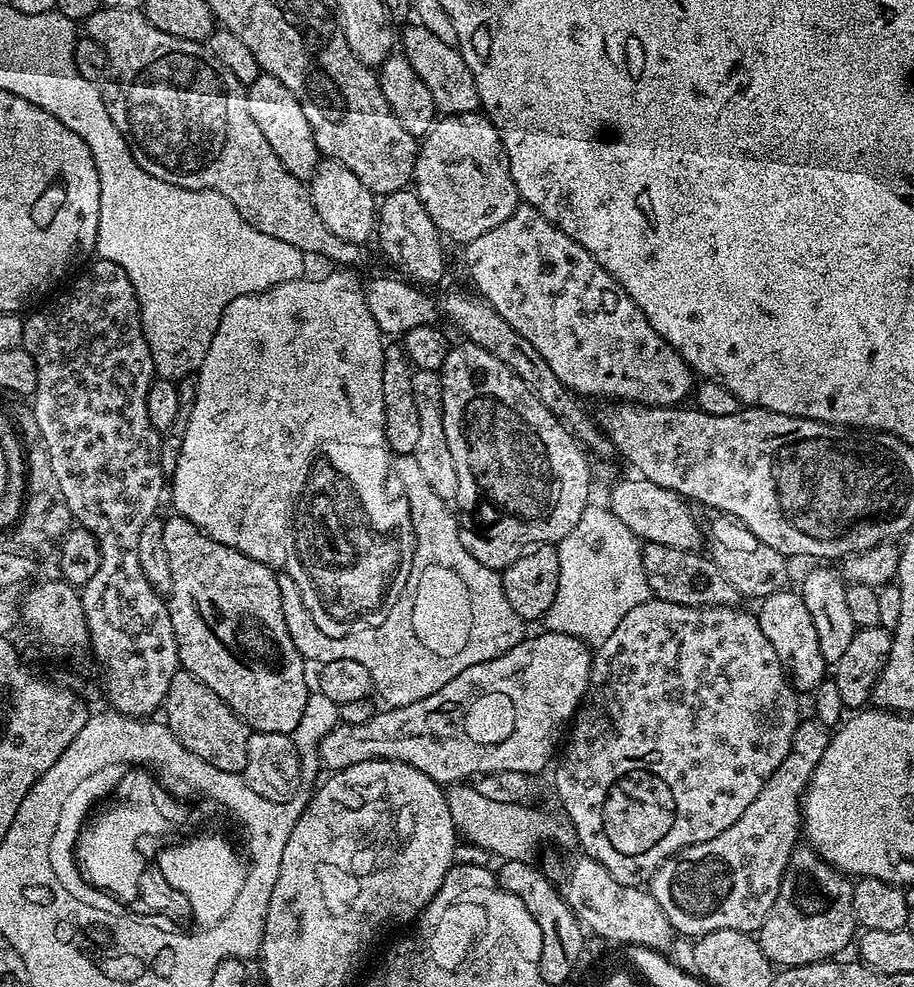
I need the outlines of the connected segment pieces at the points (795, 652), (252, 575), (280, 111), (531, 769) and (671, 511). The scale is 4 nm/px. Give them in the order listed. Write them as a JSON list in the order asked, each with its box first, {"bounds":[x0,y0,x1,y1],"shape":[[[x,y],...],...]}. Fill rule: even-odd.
[{"bounds":[755,591,826,694],"shape":[[[790,591],[774,592],[761,599],[758,604],[760,612],[755,613],[755,618],[762,626],[762,634],[770,638],[770,646],[774,646],[774,654],[778,654],[778,662],[782,662],[784,674],[792,687],[797,693],[808,694],[825,679],[826,665],[822,658],[822,650],[818,647],[818,634],[814,631],[810,610],[806,610],[806,602],[802,602],[799,591]]]},{"bounds":[162,514,310,734],"shape":[[[175,514],[169,516],[170,518],[167,517],[164,520],[162,530],[162,542],[166,542],[166,551],[170,554],[170,578],[172,579],[172,591],[166,603],[170,622],[174,626],[181,669],[194,674],[194,678],[206,682],[206,686],[210,686],[210,690],[214,690],[214,694],[218,694],[218,698],[222,698],[222,702],[226,702],[226,706],[234,710],[234,714],[244,719],[252,732],[291,734],[301,721],[310,686],[304,681],[306,661],[300,649],[294,646],[290,638],[289,621],[284,615],[283,607],[280,607],[282,594],[280,585],[277,583],[277,573],[267,568],[262,562],[254,562],[254,558],[246,558],[230,546],[222,546],[222,542],[214,542],[214,538],[207,536],[201,528],[194,526],[194,522],[190,522],[185,516]],[[236,583],[256,584],[252,588],[252,612],[260,616],[262,623],[268,624],[268,632],[272,635],[273,642],[280,644],[280,652],[284,655],[284,665],[281,666],[280,672],[276,668],[267,668],[266,665],[244,656],[239,642],[236,641],[236,632],[232,629],[232,623],[236,620],[235,614],[226,605],[215,604],[212,601],[216,588],[232,588]]]},{"bounds":[247,74,322,182],"shape":[[[261,74],[253,84],[247,85],[247,90],[250,118],[254,118],[258,130],[262,130],[262,135],[266,137],[266,142],[270,142],[270,150],[278,154],[278,162],[282,162],[282,166],[286,166],[286,170],[290,170],[294,178],[305,182],[311,181],[316,174],[316,167],[320,165],[322,153],[320,147],[314,142],[314,130],[310,130],[310,122],[306,122],[306,113],[302,111],[298,98],[294,98],[294,94],[290,94],[290,90],[286,90],[286,86],[278,82],[278,78],[267,74]]]},{"bounds":[319,630,593,786],"shape":[[[540,630],[537,636],[529,635],[518,646],[514,646],[514,650],[506,650],[506,654],[502,654],[498,658],[490,658],[486,662],[478,662],[474,666],[462,670],[462,674],[458,674],[458,678],[450,678],[450,682],[446,682],[446,686],[442,686],[442,690],[437,690],[435,694],[430,694],[430,698],[421,698],[419,702],[410,702],[410,706],[398,706],[397,708],[377,711],[376,715],[370,718],[370,722],[358,722],[357,724],[338,723],[321,739],[319,749],[321,765],[332,772],[340,772],[343,768],[358,766],[358,762],[397,760],[403,764],[414,766],[415,769],[428,775],[441,786],[468,782],[477,776],[494,774],[502,770],[537,774],[536,772],[542,771],[548,763],[550,763],[549,765],[553,763],[554,757],[558,752],[558,745],[561,743],[572,717],[576,715],[576,709],[580,701],[584,699],[588,683],[590,682],[593,655],[593,649],[570,634],[558,634],[557,632]]]},{"bounds":[606,478,702,551],"shape":[[[643,478],[620,480],[612,488],[606,500],[607,507],[635,534],[637,540],[662,546],[674,546],[678,550],[697,551],[702,544],[702,528],[692,517],[693,505],[674,490],[666,490]]]}]

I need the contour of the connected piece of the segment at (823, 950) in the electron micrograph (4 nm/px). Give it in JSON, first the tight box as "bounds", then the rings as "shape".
{"bounds":[758,846,858,968],"shape":[[[797,846],[784,871],[778,898],[774,898],[774,906],[770,906],[758,933],[760,949],[764,951],[766,958],[776,966],[797,968],[803,964],[817,964],[819,960],[839,957],[839,952],[851,940],[853,943],[858,932],[852,886],[853,881],[849,877],[827,864],[810,846]]]}

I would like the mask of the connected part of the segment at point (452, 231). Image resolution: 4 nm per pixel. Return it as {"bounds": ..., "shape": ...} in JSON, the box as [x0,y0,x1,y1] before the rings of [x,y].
{"bounds":[412,111,522,246],"shape":[[[479,111],[457,116],[441,115],[419,141],[412,178],[416,197],[422,202],[422,206],[426,206],[426,214],[434,218],[434,226],[438,226],[440,233],[449,241],[457,240],[457,245],[460,246],[486,234],[486,230],[494,230],[498,222],[506,222],[506,218],[510,218],[510,214],[514,214],[514,210],[522,202],[510,174],[510,162],[506,158],[500,132]]]}

